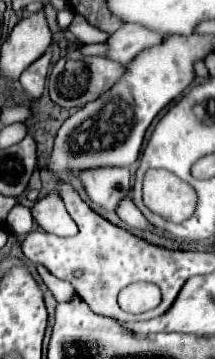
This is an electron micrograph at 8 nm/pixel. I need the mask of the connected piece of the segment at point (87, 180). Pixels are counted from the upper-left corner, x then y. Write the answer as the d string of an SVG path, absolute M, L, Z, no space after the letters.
M126 167L82 169L80 179L88 197L106 209L116 209L118 201L130 195L130 173Z

